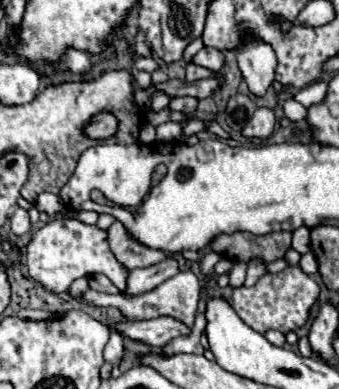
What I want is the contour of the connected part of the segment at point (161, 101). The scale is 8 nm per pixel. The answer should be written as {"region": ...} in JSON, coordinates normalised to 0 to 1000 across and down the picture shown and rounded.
{"region":[[[457,231],[457,237],[445,242],[445,278],[451,278],[457,288],[493,278],[493,267],[499,267],[499,247],[493,247],[481,231]]]}

